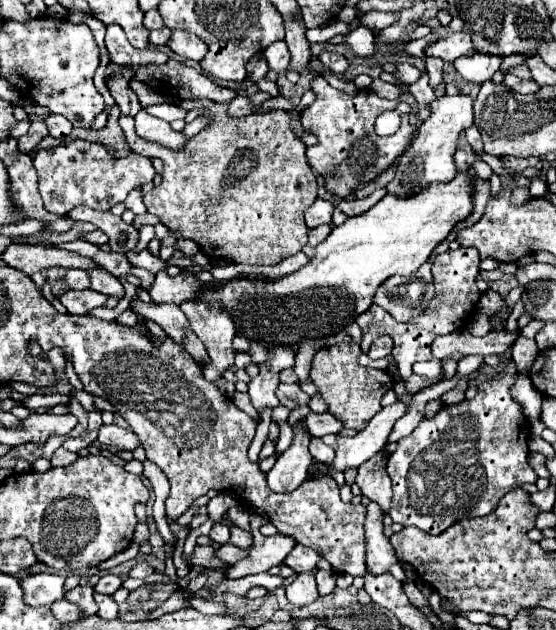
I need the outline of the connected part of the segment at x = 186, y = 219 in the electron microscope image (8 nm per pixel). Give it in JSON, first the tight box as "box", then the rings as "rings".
{"box":[119,100,317,264],"rings":[[[179,100],[179,106],[183,110],[203,108],[201,116],[213,120],[213,124],[193,136],[181,150],[171,150],[157,142],[141,140],[135,134],[133,118],[119,118],[133,152],[151,154],[163,160],[161,184],[143,196],[147,212],[159,216],[159,220],[169,230],[177,230],[181,238],[197,242],[201,252],[211,260],[239,264],[279,264],[281,260],[301,252],[301,248],[307,244],[309,232],[303,212],[317,200],[317,180],[311,166],[307,164],[305,144],[289,130],[289,114],[285,110],[273,110],[267,114],[233,118],[227,114],[227,102],[213,104],[213,100]]]}

